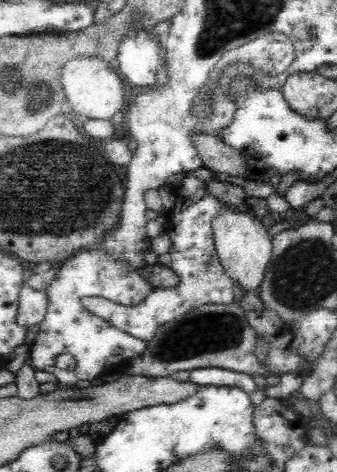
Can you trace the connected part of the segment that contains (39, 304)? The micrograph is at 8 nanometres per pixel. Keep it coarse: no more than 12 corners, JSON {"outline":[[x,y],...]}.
{"outline":[[26,282],[19,294],[16,323],[27,327],[25,344],[33,344],[46,315],[47,293]]}

